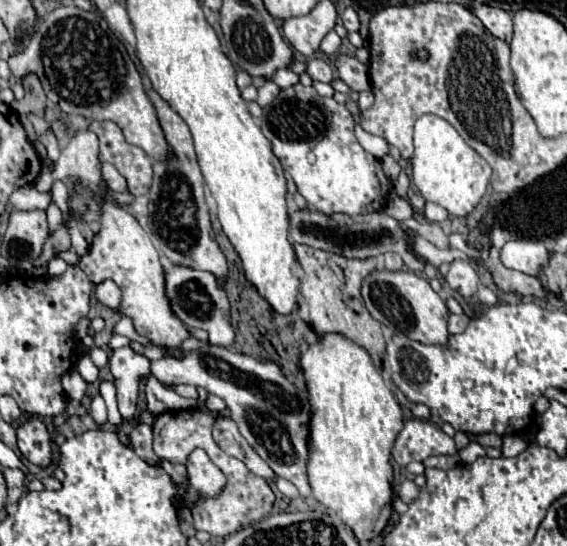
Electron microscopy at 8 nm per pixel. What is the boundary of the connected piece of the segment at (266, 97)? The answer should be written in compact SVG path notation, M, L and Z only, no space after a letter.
M266 81L266 83L264 83L260 89L258 89L258 99L256 99L256 103L258 103L260 107L270 105L270 103L274 101L274 97L278 95L278 91L280 91L280 87L278 87L276 83Z

